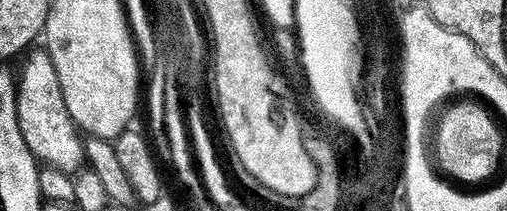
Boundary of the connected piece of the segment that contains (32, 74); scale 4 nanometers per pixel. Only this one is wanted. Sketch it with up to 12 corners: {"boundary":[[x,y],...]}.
{"boundary":[[46,49],[17,72],[21,136],[40,163],[67,168],[81,138]]}

